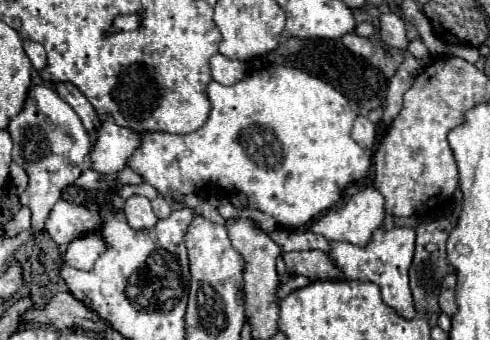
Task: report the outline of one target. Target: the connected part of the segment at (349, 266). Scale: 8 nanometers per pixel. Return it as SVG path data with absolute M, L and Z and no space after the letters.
M378 228L372 234L372 242L368 246L354 246L348 242L332 242L330 258L344 272L346 280L368 280L380 286L382 300L398 310L404 318L414 318L416 310L412 306L412 292L408 286L408 270L414 256L416 232L412 228Z

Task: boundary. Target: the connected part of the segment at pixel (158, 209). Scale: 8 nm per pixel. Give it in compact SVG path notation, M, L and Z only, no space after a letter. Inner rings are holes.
M158 196L158 198L152 200L152 208L154 208L154 212L156 212L158 218L168 218L170 212L172 212L170 202L166 198L162 198L162 196Z

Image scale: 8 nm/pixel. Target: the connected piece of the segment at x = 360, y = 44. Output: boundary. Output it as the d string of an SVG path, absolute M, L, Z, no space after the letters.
M346 34L346 36L342 38L342 42L344 42L344 46L346 46L350 52L354 52L354 54L358 54L358 56L362 56L362 58L370 58L370 56L374 54L374 46L372 46L370 38L356 36L356 34Z

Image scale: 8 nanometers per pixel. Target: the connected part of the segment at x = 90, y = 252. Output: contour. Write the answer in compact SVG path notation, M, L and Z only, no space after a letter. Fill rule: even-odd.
M100 228L86 232L84 236L72 240L66 248L66 252L62 254L62 262L78 268L78 270L92 270L92 264L98 260L100 252L104 252L104 248L108 248L106 240L102 238Z

